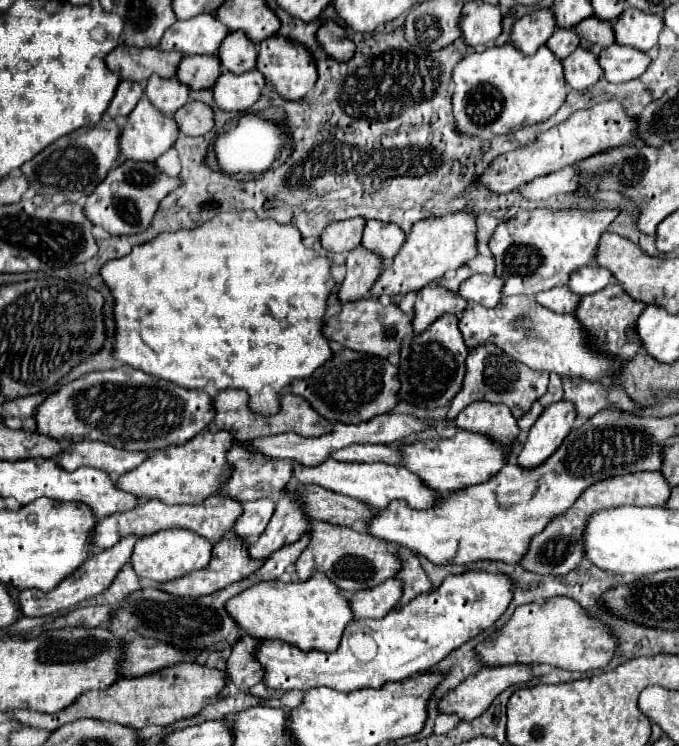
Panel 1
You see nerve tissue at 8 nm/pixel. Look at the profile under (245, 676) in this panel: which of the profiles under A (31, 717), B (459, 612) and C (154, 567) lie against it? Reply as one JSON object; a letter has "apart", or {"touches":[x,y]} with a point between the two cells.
{"A":{"touches":[227,676]},"B":{"touches":[258,661]},"C":"apart"}

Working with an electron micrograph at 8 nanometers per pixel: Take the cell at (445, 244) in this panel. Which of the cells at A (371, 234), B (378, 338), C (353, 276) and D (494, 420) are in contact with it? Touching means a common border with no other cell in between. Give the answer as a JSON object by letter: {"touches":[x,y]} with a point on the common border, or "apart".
{"A":{"touches":[398,252]},"B":{"touches":[374,298]},"C":{"touches":[375,281]},"D":"apart"}

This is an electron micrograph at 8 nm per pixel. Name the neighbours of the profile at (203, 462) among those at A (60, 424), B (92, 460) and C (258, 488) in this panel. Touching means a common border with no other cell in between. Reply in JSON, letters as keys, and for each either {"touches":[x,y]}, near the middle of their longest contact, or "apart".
{"A":{"touches":[177,444]},"B":{"touches":[133,469]},"C":{"touches":[228,466]}}

